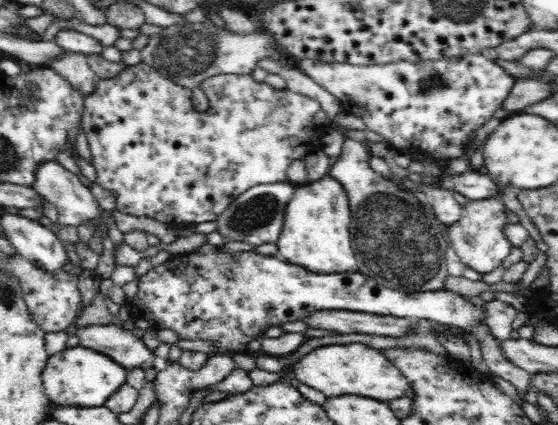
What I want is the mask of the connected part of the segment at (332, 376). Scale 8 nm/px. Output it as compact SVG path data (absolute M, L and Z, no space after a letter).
M362 343L322 345L302 356L291 366L300 382L324 393L327 397L354 394L390 402L404 397L409 388L400 370L390 362L382 350Z

